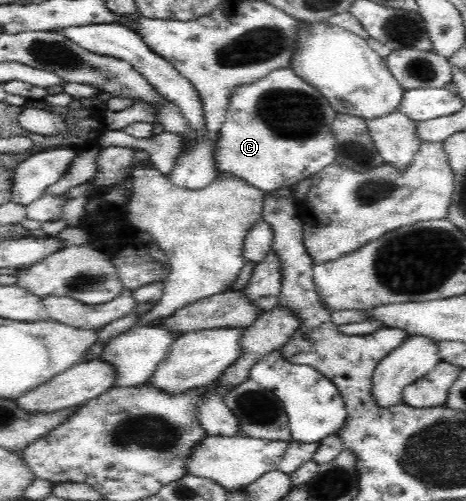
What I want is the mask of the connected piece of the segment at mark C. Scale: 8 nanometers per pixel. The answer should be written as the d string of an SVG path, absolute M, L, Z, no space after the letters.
M292 69L269 72L256 84L236 88L231 98L226 121L217 131L213 147L217 178L237 178L265 193L293 186L335 162L331 125L337 112Z

